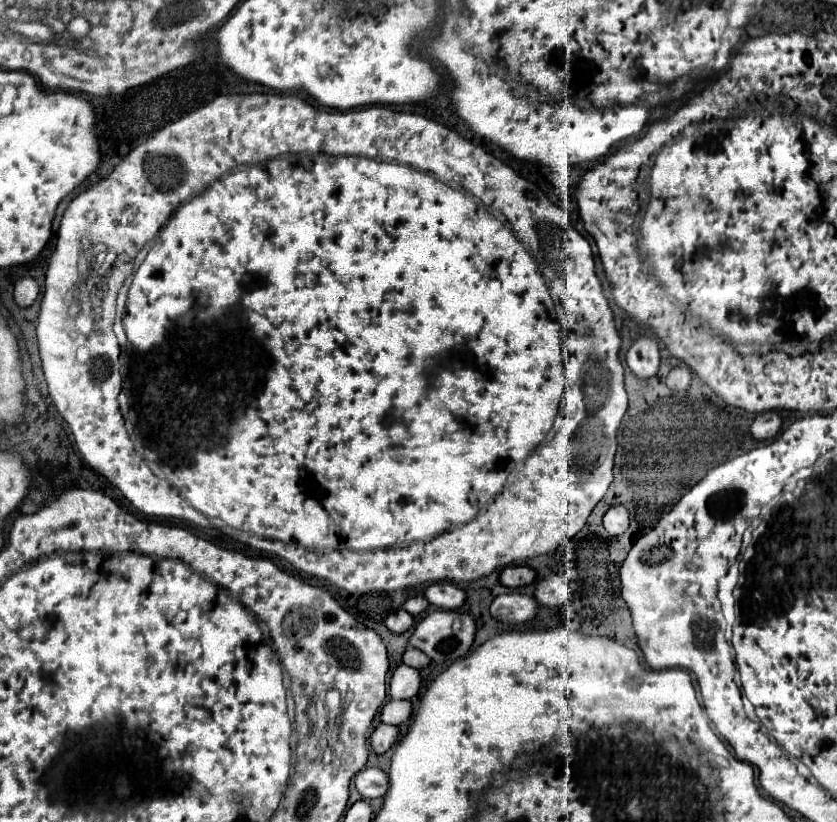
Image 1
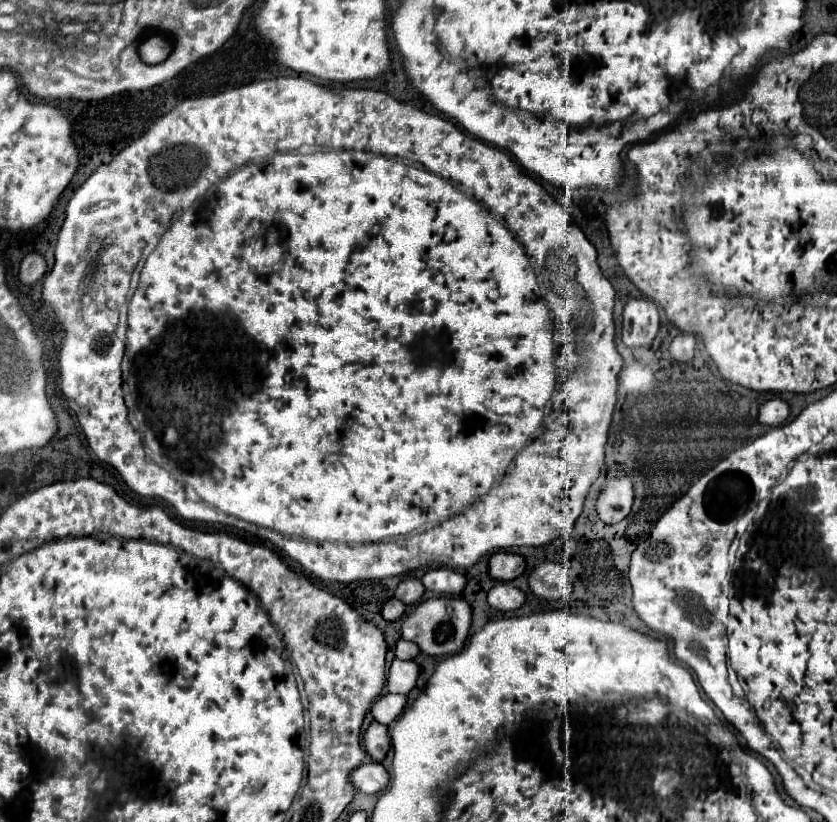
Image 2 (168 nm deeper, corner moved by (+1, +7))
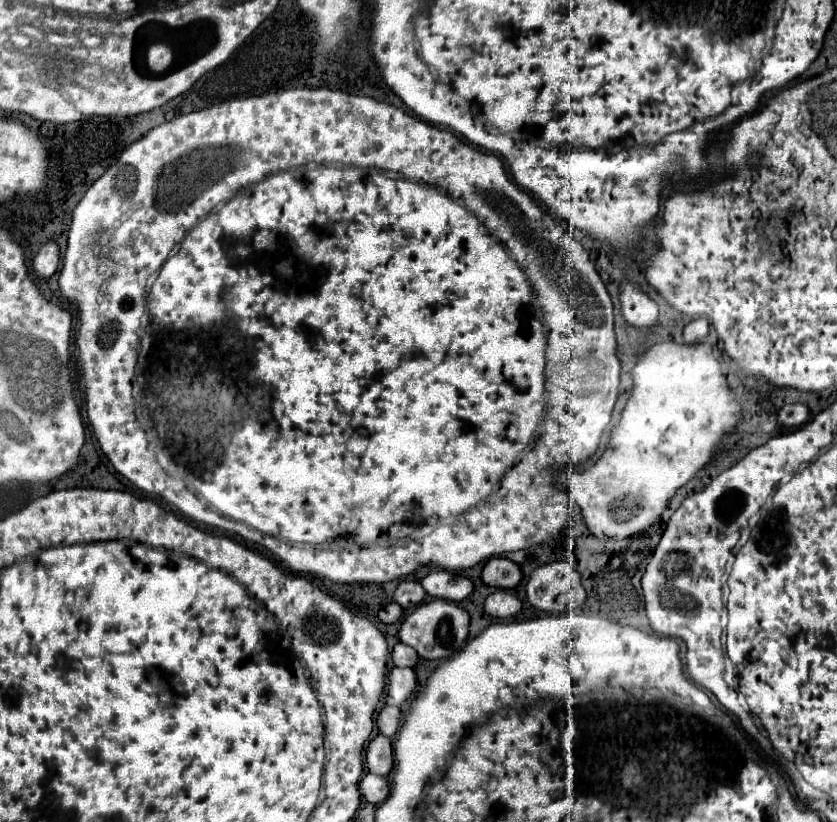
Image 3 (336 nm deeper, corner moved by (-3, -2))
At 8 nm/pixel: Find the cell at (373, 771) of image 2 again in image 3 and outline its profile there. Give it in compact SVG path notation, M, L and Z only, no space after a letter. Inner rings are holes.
M366 773L366 775L364 775L364 779L360 781L360 793L364 795L364 799L366 799L368 803L378 805L378 803L382 803L382 801L388 797L390 787L388 787L386 777Z

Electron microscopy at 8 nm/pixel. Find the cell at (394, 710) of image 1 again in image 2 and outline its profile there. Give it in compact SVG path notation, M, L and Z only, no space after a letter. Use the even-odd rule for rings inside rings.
M400 694L380 696L372 706L372 716L376 722L388 726L400 716L400 712L404 710L404 704L406 704L406 696L400 696Z

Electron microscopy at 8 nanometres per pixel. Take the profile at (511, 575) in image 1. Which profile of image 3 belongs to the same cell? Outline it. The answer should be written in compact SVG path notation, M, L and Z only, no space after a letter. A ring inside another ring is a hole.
M504 557L490 559L482 571L482 581L498 589L512 589L520 583L520 579L522 579L520 567L514 561Z

